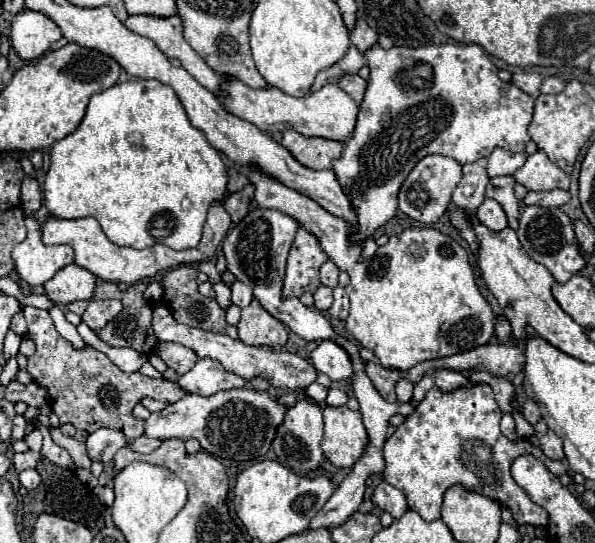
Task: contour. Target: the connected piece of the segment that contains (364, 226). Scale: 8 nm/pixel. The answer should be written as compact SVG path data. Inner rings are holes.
M445 43L417 49L393 47L387 51L375 45L365 53L365 57L369 61L371 77L367 81L365 99L359 105L357 131L353 131L353 137L345 143L343 155L333 161L333 171L359 213L357 233L351 235L353 243L365 241L381 225L395 217L399 187L417 165L417 161L421 161L425 155L447 155L459 165L465 165L481 157L489 157L495 147L523 153L525 145L531 141L527 129L535 107L533 97L513 83L505 83L497 77L497 67L479 45ZM489 85L501 85L493 91L493 97L489 93Z

